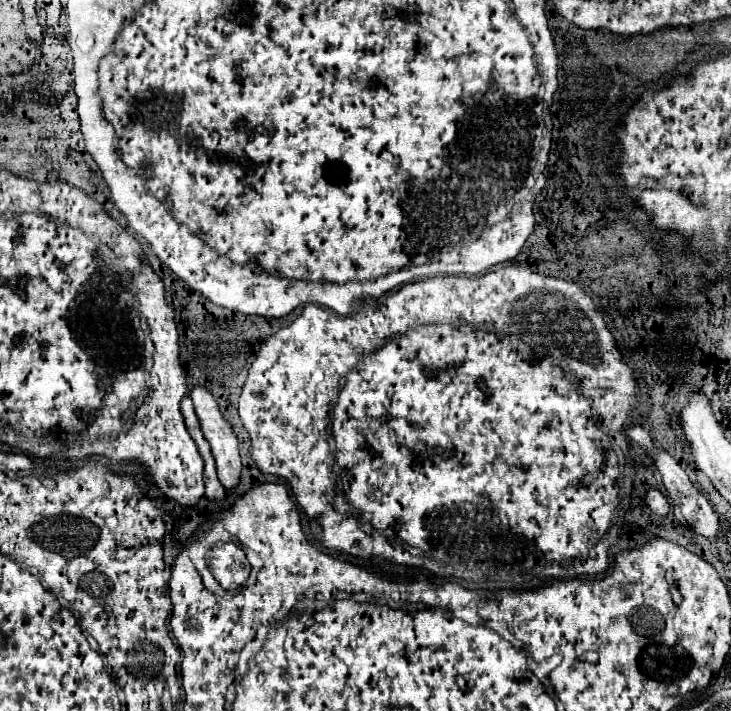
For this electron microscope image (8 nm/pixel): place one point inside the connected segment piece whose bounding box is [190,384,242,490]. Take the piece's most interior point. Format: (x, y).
(217, 430)

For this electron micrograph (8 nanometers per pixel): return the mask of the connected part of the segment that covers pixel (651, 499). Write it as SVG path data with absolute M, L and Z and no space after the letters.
M650 488L650 490L646 492L646 504L648 504L650 510L652 510L654 514L658 514L658 516L666 516L666 514L670 512L670 504L668 504L666 496L664 496L660 490L656 490L656 488Z

